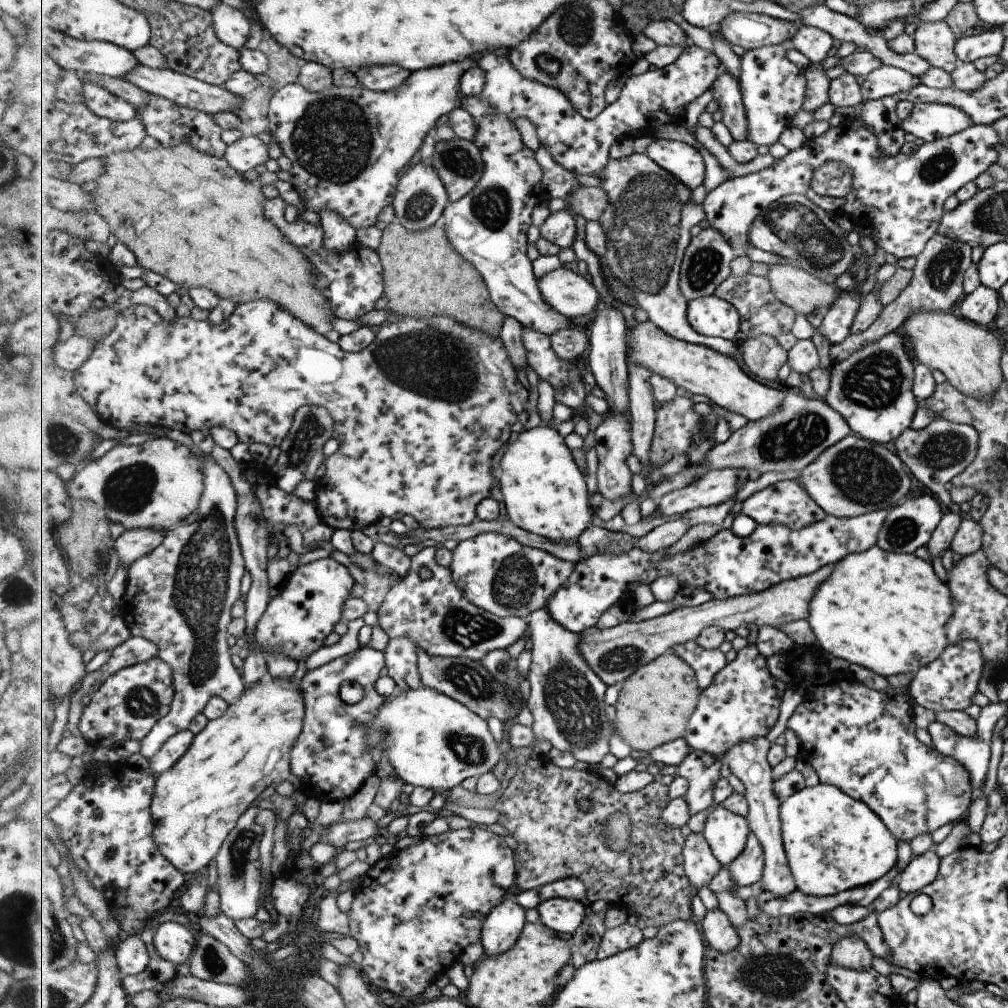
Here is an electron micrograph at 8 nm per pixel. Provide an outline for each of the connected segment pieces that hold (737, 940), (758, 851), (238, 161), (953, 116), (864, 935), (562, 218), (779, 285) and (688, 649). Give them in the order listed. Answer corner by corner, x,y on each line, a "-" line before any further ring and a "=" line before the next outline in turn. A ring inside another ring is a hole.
720,905
715,910
707,912
702,923
708,944
716,950
728,954
728,952
734,952
742,943
739,929
732,924
730,916
=
753,833
749,839
747,851
729,866
734,880
740,886
756,884
763,880
766,870
766,850
758,835
=
259,137
242,138
229,145
226,158
243,173
266,164
270,160
270,146
=
915,103
910,116
900,125
903,132
910,132
927,143
958,134
973,122
962,110
948,104
=
872,909
866,918
862,918
862,920
849,926
844,926
844,928
848,928
849,935
858,936
864,944
867,944
874,957
884,959
888,964
894,966
890,962
890,948
886,945
882,931
878,926
877,913
=
570,209
551,213
546,222
540,226
541,236
562,248
574,249
578,240
578,220
=
772,265
767,277
772,282
774,294
804,316
824,306
829,309
834,300
842,294
838,286
818,279
807,266
=
696,640
676,646
674,653
684,657
684,660
687,660
696,669
700,686
703,689
714,685
715,676
718,676
729,664
728,658
722,650
704,648

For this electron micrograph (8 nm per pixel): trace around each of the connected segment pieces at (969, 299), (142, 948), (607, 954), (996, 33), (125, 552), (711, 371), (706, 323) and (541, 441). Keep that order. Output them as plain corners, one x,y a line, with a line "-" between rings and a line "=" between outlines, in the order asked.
981,284
974,292
963,296
955,311
966,320
988,328
996,320
1000,304
1002,296
999,291
=
122,935
122,942
117,948
117,959
124,976
142,974
148,970
152,955
148,944
141,935
=
626,923
620,928
609,928
599,948
599,959
606,960
620,952
638,948
644,940
646,940
646,936
639,924
=
1000,28
963,37
955,42
954,52
960,63
973,63
979,58
994,56
1003,49
1006,37
=
137,528
125,531
116,541
116,550
120,556
120,564
128,570
144,556
152,554
164,541
167,532
149,528
=
652,320
640,322
634,332
629,332
627,343
629,362
642,364
652,372
669,378
677,386
683,386
694,394
708,396
717,406
746,416
751,421
759,421
778,412
789,390
782,384
766,386
758,382
756,378
749,377
732,356
708,346
680,340
=
718,295
691,301
689,314
694,328
704,335
733,341
743,337
739,308
=
542,422
537,427
521,431
518,438
510,442
501,460
500,471
499,483
505,497
509,517
518,526
544,536
544,538
550,538
554,542
568,542
568,544
580,542
582,534
593,526
592,520
594,520
595,512
590,504
587,476
580,470
566,438
552,425
548,426

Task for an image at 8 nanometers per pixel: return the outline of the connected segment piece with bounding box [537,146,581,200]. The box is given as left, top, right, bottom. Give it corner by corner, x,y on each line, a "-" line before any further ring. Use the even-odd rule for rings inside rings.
544,146
537,152
537,160
544,170
545,176
542,184
549,198
565,198
570,200
569,194
572,188
581,185
576,180
577,174
559,164

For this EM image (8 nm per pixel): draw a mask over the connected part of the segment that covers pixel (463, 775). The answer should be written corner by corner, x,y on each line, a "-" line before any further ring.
426,685
386,699
368,730
368,744
372,750
381,746
406,782
439,791
452,790
470,776
479,779
502,758
500,742
494,740
488,720
467,704

